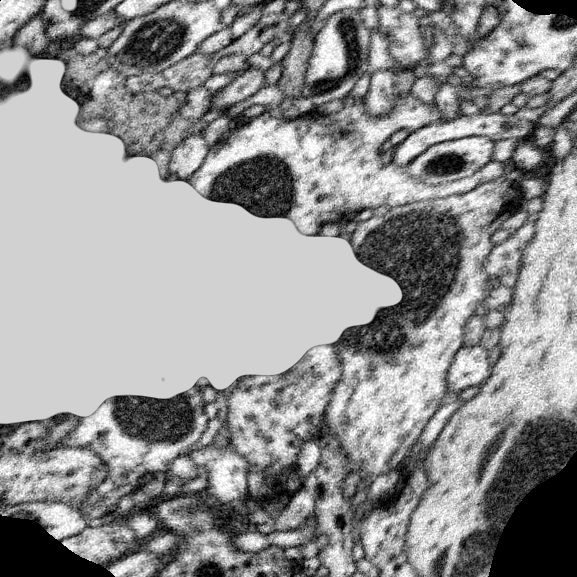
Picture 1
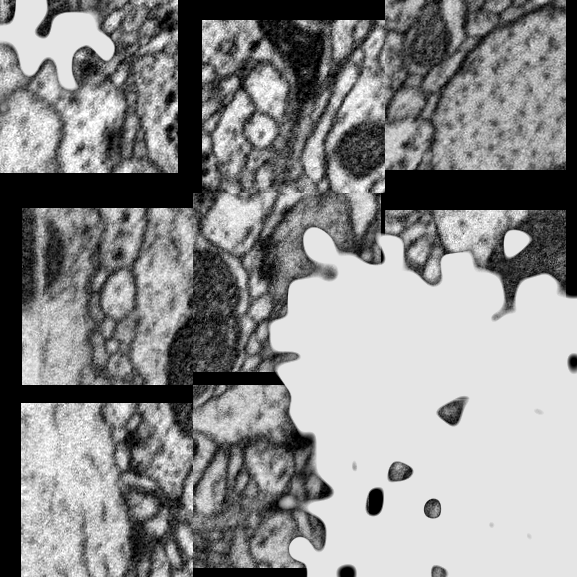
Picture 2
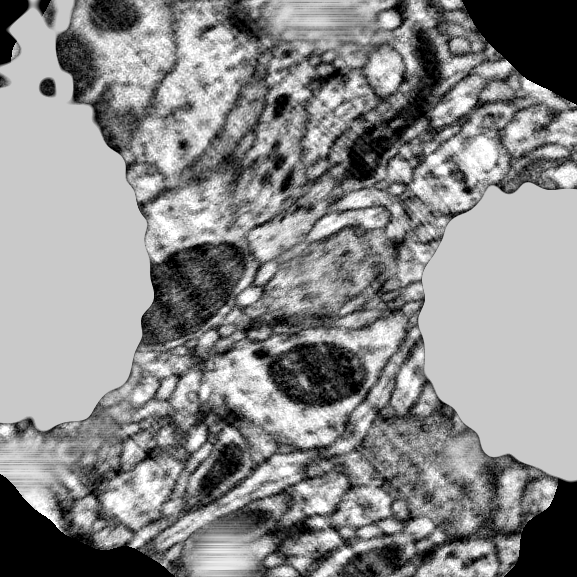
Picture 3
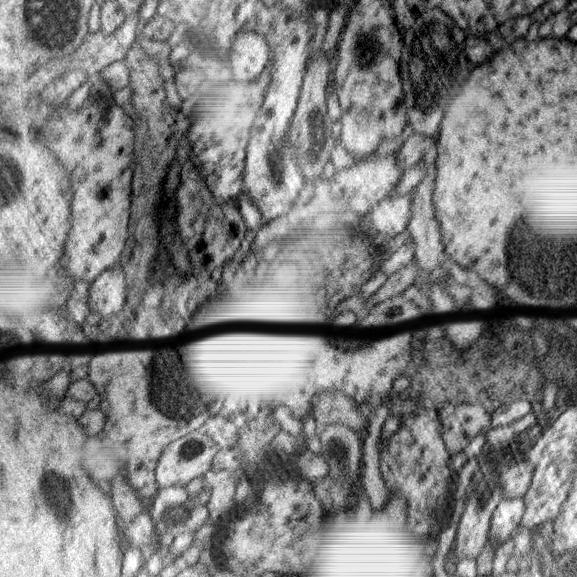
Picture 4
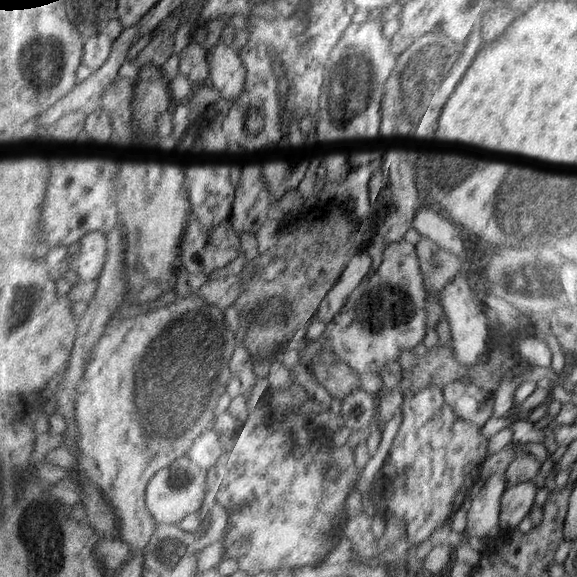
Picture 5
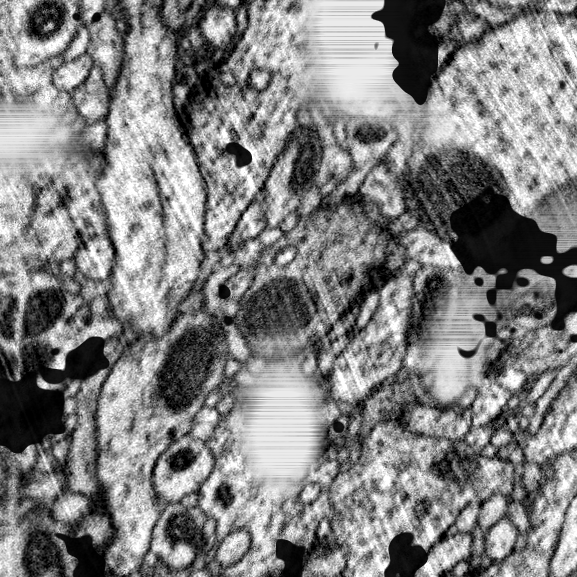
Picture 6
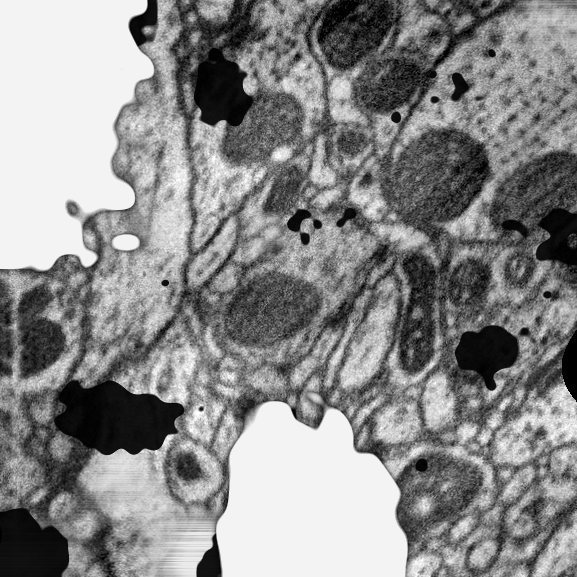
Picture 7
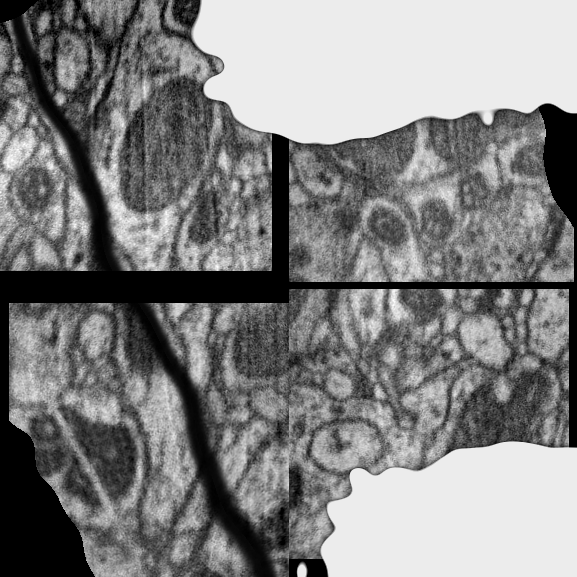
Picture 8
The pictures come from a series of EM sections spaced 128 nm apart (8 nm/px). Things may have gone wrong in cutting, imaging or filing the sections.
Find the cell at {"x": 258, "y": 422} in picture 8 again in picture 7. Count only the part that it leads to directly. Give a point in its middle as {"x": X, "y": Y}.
{"x": 203, "y": 425}

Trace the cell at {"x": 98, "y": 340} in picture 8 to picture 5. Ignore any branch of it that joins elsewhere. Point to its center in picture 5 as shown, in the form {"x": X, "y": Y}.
{"x": 90, "y": 258}

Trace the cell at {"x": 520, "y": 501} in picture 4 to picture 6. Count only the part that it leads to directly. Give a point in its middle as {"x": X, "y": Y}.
{"x": 500, "y": 542}

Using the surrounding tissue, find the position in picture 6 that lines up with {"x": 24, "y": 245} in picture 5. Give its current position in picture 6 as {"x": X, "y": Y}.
{"x": 32, "y": 255}

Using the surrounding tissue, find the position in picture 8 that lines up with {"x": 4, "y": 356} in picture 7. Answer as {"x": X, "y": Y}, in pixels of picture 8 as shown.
{"x": 87, "y": 490}

